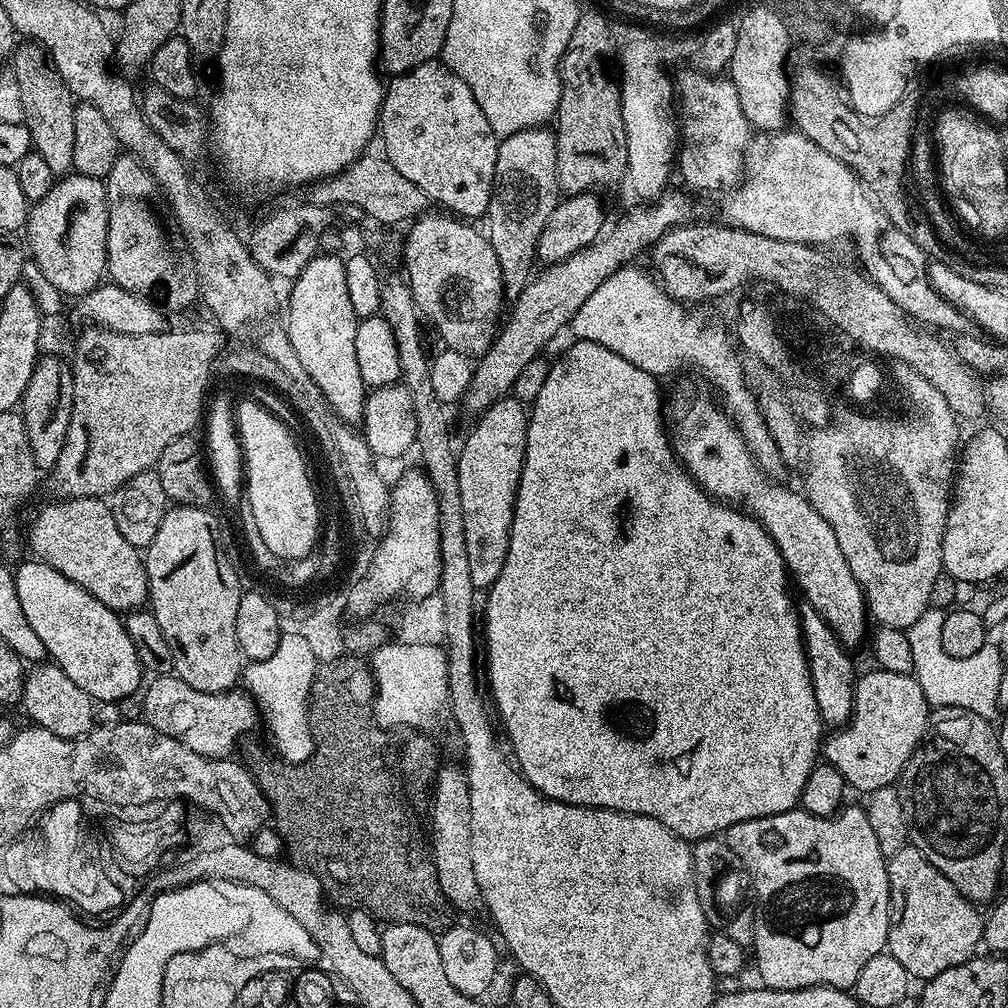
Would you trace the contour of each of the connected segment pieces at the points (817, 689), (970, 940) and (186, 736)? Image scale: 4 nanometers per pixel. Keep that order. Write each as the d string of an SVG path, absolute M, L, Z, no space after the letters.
M804 606L799 609L798 615L800 617L800 634L804 638L804 653L808 659L808 669L814 686L814 702L818 702L820 719L827 727L829 724L829 729L843 728L852 716L852 707L856 701L858 671L856 672L851 658L848 657L851 656L849 649L845 648L843 642L836 638L834 630L828 628L827 622L822 618L822 614L818 614L818 610Z
M905 844L898 854L887 857L890 882L890 926L887 955L898 958L913 981L932 980L942 970L958 966L977 955L984 939L984 916L917 850Z
M169 674L156 676L153 684L142 692L142 719L145 724L154 726L162 734L190 746L194 754L202 754L211 760L222 760L233 755L232 752L245 739L247 732L261 723L261 713L257 703L244 690L230 692L203 692L186 686L179 676Z

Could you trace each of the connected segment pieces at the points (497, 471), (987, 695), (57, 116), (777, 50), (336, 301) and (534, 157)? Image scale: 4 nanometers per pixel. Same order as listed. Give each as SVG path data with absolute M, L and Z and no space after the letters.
M509 394L501 400L495 400L485 412L479 413L472 433L458 448L458 490L462 490L462 518L466 522L466 558L470 562L470 582L474 582L477 590L487 590L502 574L502 566L506 566L506 550L510 546L510 530L516 509L516 491L520 485L520 471L524 465L526 454L526 434L528 433L528 417L525 405L515 396Z
M932 606L922 614L922 618L918 618L918 622L914 622L914 626L906 630L910 638L910 650L914 650L912 670L922 686L922 694L926 694L933 709L961 708L979 716L995 717L994 714L998 711L1000 682L1006 669L1005 657L997 643L989 640L969 659L952 660L946 650L942 650L944 618L945 613Z
M35 42L22 44L10 57L10 72L18 82L20 105L24 111L22 123L30 130L34 151L45 159L56 177L65 177L73 171L74 110L77 101L66 82L62 82L62 78L56 73L48 53Z
M752 8L736 24L738 42L726 72L738 90L742 114L746 114L753 129L764 134L779 132L788 116L788 74L786 65L790 55L789 25L785 17L768 8Z
M318 254L300 271L291 285L287 334L298 362L306 374L320 388L329 409L341 416L343 423L356 426L364 419L366 385L358 371L358 358L354 354L354 334L358 323L354 306L350 306L350 293L346 291L346 270L339 255Z
M542 126L528 128L499 141L490 206L486 213L486 234L498 255L505 303L515 303L531 279L532 264L536 262L537 239L559 204L558 190L557 146L555 133L551 129Z

